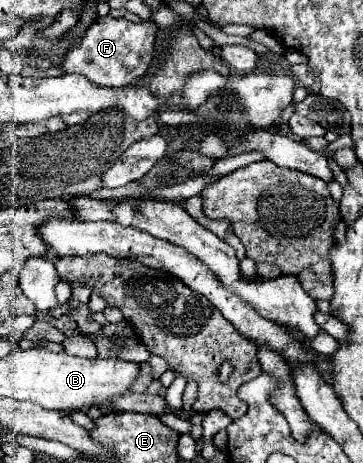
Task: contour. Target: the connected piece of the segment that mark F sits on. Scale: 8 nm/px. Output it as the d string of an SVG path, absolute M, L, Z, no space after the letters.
M97 18L89 28L81 44L73 46L63 60L63 74L83 74L87 80L107 88L123 88L127 84L135 84L151 66L155 56L155 38L157 24L153 20L145 20L141 24L129 22L125 18Z

